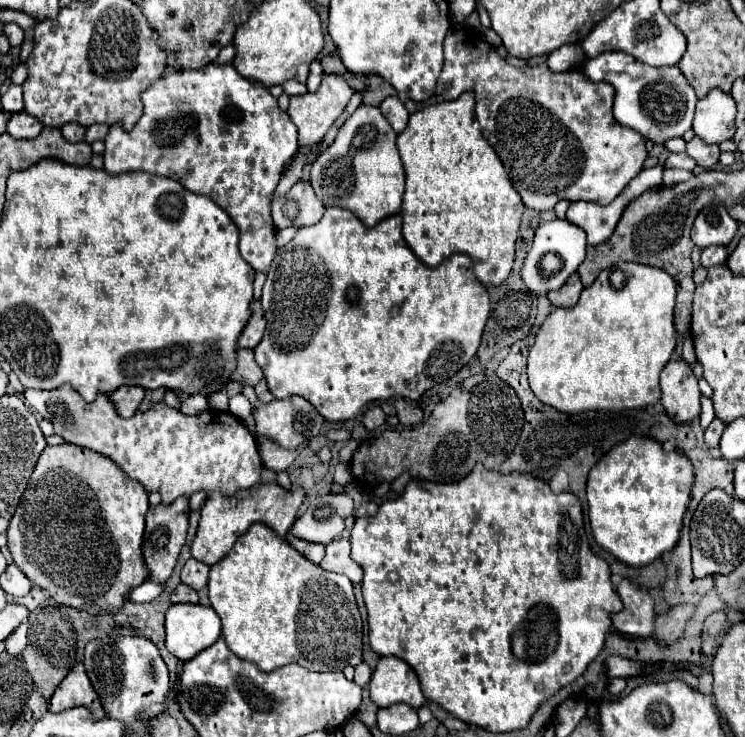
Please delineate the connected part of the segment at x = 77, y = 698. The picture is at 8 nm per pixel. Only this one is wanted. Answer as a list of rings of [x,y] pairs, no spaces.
[[[77,663],[69,675],[59,683],[59,687],[55,689],[51,701],[49,701],[49,711],[51,713],[59,713],[63,709],[71,709],[71,707],[89,707],[93,711],[93,715],[97,715],[97,719],[105,717],[105,711],[97,699],[97,693],[91,687],[91,681],[85,673],[83,663]]]

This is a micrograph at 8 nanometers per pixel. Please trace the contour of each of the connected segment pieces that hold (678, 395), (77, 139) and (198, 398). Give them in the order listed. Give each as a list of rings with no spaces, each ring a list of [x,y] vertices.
[[[669,361],[661,371],[661,391],[661,403],[675,423],[689,423],[699,417],[701,391],[689,363]]]
[[[67,123],[61,127],[61,133],[65,135],[65,139],[69,139],[71,143],[81,143],[85,141],[85,127],[83,125],[77,125],[77,123]]]
[[[205,393],[189,395],[189,397],[185,397],[185,401],[181,405],[181,411],[185,411],[187,415],[197,415],[197,413],[201,413],[205,409],[207,409],[207,397],[205,397]]]

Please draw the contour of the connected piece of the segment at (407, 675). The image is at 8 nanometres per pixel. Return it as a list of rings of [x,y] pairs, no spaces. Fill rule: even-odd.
[[[381,657],[369,681],[371,701],[377,707],[407,703],[413,709],[425,703],[415,671],[399,657]]]

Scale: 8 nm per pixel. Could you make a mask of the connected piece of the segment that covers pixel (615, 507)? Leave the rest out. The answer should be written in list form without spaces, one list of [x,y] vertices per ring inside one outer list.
[[[631,437],[615,445],[591,471],[587,481],[589,523],[597,545],[609,551],[615,559],[631,567],[643,567],[659,559],[665,551],[671,551],[679,539],[683,525],[683,513],[687,509],[693,485],[693,465],[679,453],[663,453],[661,443],[649,437]]]

